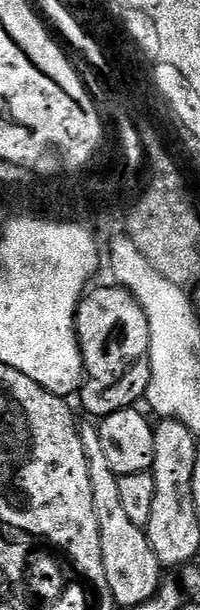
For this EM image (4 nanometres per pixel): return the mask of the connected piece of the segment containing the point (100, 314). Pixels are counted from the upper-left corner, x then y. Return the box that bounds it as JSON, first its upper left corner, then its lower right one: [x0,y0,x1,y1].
[74,288,150,419]

